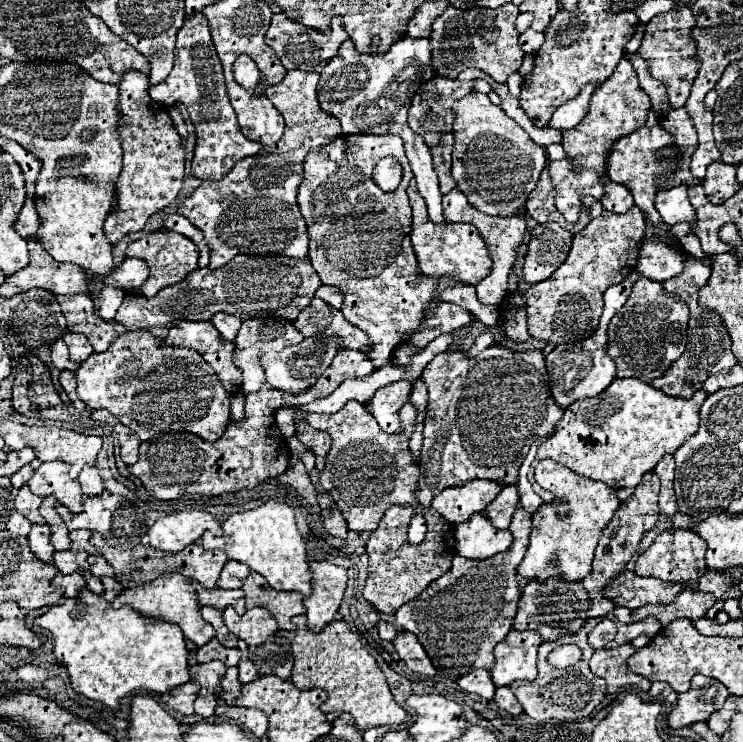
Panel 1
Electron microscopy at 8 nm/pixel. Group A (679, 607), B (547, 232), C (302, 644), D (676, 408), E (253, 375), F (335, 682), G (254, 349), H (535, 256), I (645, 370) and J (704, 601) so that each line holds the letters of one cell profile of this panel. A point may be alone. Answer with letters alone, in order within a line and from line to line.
A J
B H
C F
D
E G
I

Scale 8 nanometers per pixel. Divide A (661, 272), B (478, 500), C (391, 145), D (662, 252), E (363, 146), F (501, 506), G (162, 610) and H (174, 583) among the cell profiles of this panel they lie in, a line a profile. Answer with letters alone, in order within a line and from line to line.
A D
B
C E
F
G H

